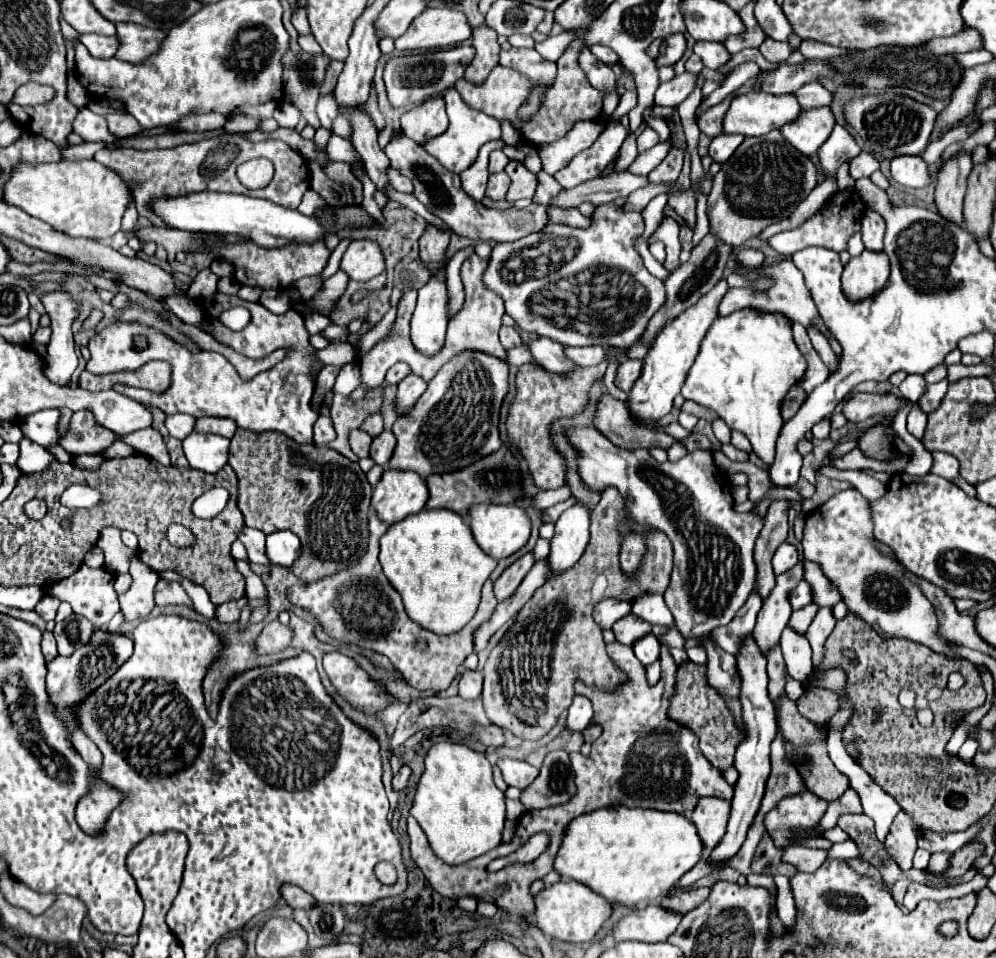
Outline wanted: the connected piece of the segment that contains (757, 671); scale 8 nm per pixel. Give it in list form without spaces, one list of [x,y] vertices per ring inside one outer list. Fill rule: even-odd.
[[[752,634],[746,636],[746,646],[742,646],[742,650],[738,650],[738,654],[736,654],[736,668],[740,674],[740,702],[742,702],[742,720],[744,720],[744,728],[746,728],[746,738],[742,740],[742,744],[736,750],[736,770],[738,770],[740,778],[734,786],[734,800],[732,800],[728,830],[726,830],[722,842],[710,852],[712,862],[728,860],[740,850],[740,846],[746,838],[746,832],[752,826],[752,822],[760,810],[760,802],[764,798],[766,780],[770,776],[770,744],[774,742],[776,732],[778,732],[776,708],[768,694],[766,656],[762,654],[762,650],[758,650],[758,644],[754,642]]]

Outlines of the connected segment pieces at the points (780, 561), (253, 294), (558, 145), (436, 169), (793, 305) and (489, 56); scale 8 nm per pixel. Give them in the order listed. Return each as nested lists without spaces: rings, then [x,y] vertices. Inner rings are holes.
[[[784,542],[782,546],[778,546],[774,558],[772,558],[772,566],[774,566],[774,574],[782,574],[786,570],[790,570],[794,564],[800,562],[800,554],[796,544]]]
[[[242,286],[238,292],[238,296],[246,301],[258,302],[262,294],[262,289],[251,287],[251,286]]]
[[[598,120],[576,122],[572,126],[572,132],[568,132],[558,142],[550,142],[550,146],[536,146],[538,156],[542,158],[544,172],[554,174],[556,170],[564,168],[578,152],[592,146],[602,130],[604,130],[604,122],[598,122]]]
[[[400,136],[394,138],[394,142],[388,142],[384,148],[386,156],[390,158],[390,164],[400,170],[406,178],[412,180],[414,190],[412,196],[416,196],[434,216],[442,218],[452,232],[458,236],[466,236],[470,240],[494,240],[494,242],[514,242],[518,238],[524,238],[532,232],[540,232],[548,224],[546,216],[546,206],[540,204],[530,204],[524,210],[518,208],[508,208],[508,210],[496,210],[496,208],[484,208],[484,204],[472,200],[464,188],[462,182],[456,174],[446,172],[444,166],[430,154],[426,154],[414,140]]]
[[[782,260],[782,262],[776,262],[776,264],[770,264],[770,266],[760,266],[760,268],[748,268],[744,266],[746,272],[740,272],[740,276],[748,282],[748,284],[754,284],[756,280],[762,280],[762,278],[768,278],[772,284],[770,288],[766,290],[756,290],[752,286],[744,286],[744,288],[730,288],[726,292],[726,296],[722,298],[720,302],[720,314],[730,314],[734,310],[740,310],[740,308],[746,308],[746,306],[754,306],[754,308],[760,308],[760,310],[770,310],[770,312],[784,312],[790,320],[794,322],[800,322],[804,326],[808,326],[812,320],[816,320],[818,328],[822,330],[824,336],[832,336],[828,332],[828,328],[822,324],[820,316],[818,316],[818,310],[810,298],[810,292],[808,288],[804,286],[804,278],[802,278],[802,272],[792,264],[792,260]]]
[[[482,24],[472,28],[472,46],[476,48],[476,56],[466,68],[466,80],[470,82],[484,82],[488,72],[498,64],[500,60],[500,44],[498,34],[490,30],[490,26]]]

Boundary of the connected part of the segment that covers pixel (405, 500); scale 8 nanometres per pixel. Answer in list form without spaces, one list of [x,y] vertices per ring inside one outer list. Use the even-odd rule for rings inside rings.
[[[386,468],[372,494],[372,508],[388,526],[416,514],[428,500],[426,482],[416,472]]]

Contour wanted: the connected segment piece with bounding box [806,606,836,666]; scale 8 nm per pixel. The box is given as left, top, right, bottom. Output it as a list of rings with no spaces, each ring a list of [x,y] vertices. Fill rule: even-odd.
[[[830,606],[820,608],[818,614],[816,614],[816,618],[814,618],[814,622],[810,624],[810,628],[808,628],[808,632],[806,632],[806,636],[808,636],[810,644],[812,644],[812,652],[814,652],[814,654],[812,654],[814,666],[822,660],[824,642],[826,642],[826,638],[830,636],[830,632],[834,630],[834,626],[836,626],[836,618],[834,618],[834,614],[832,614],[832,608],[830,608]]]

